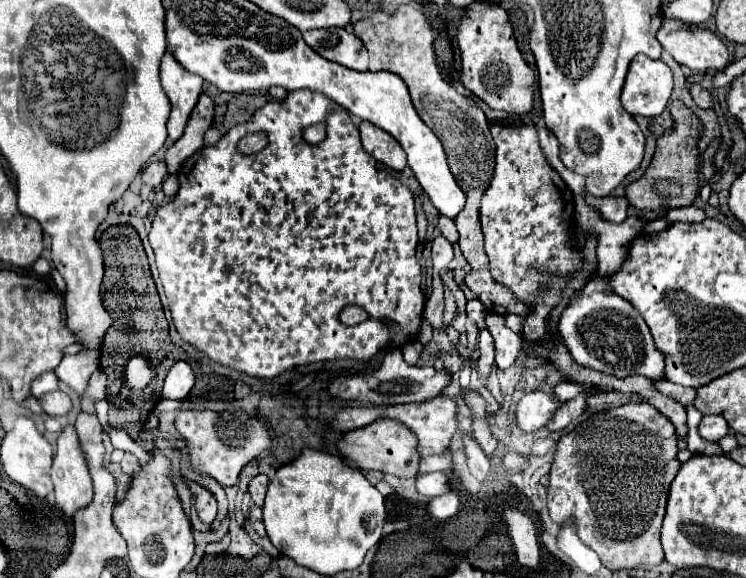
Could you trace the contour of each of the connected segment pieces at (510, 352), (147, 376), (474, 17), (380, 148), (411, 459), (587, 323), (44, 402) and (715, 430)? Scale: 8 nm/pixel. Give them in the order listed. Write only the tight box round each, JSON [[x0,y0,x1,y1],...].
[[486,313,522,369],[124,357,154,389],[458,1,534,115],[360,121,406,171],[338,419,420,477],[558,277,664,381],[38,391,72,417],[698,415,730,443]]

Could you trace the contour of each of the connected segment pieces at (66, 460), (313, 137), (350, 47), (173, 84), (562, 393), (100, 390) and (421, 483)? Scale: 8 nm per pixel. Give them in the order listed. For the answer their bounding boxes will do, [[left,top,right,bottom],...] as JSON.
[[52,423,94,517],[302,123,326,144],[304,27,368,71],[160,51,206,141],[552,381,584,401],[81,368,107,415],[416,471,450,497]]

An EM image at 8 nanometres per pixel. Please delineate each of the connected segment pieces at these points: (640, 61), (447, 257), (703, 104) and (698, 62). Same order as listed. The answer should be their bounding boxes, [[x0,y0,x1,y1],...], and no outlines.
[[622,55,672,117],[432,237,454,271],[690,83,714,109],[656,17,728,73]]

